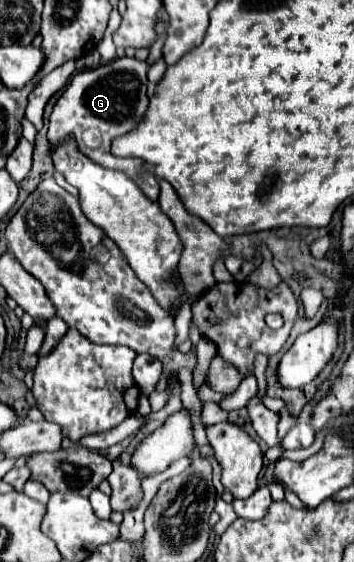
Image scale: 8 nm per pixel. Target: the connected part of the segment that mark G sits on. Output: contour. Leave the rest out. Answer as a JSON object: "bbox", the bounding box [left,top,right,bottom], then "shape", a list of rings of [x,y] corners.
{"bbox":[47,57,159,201],"shape":[[[119,57],[109,63],[101,63],[97,67],[79,71],[77,75],[73,75],[69,85],[57,99],[53,113],[49,117],[49,133],[47,135],[49,135],[51,147],[55,147],[65,135],[75,135],[79,149],[89,159],[93,159],[95,163],[99,163],[107,169],[123,171],[141,187],[141,191],[149,199],[157,201],[159,199],[159,183],[151,173],[141,171],[141,167],[143,167],[141,159],[123,159],[123,157],[111,155],[111,151],[109,151],[111,141],[115,137],[131,131],[137,125],[137,121],[145,115],[145,109],[149,103],[149,99],[147,99],[147,89],[149,89],[147,69],[149,69],[147,61],[139,61],[137,57]]]}

